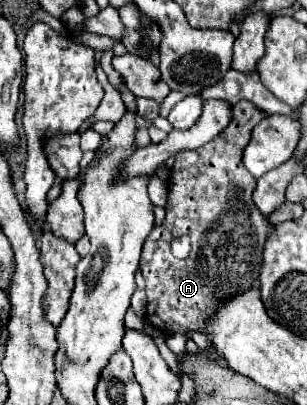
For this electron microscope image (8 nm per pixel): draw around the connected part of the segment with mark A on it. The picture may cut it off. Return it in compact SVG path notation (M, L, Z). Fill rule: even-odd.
M239 101L231 109L231 123L213 141L209 141L209 145L203 145L201 149L183 149L177 153L175 165L169 171L165 219L151 231L143 245L141 273L147 281L145 319L163 333L205 333L205 317L217 309L217 301L221 301L221 297L231 297L233 293L251 289L261 271L263 245L269 237L271 223L253 205L251 195L255 189L255 177L245 169L241 153L249 143L251 129L265 117L265 113L255 109L255 105L249 101ZM183 235L189 235L191 239L191 253L187 259L175 259L171 253L171 241Z

